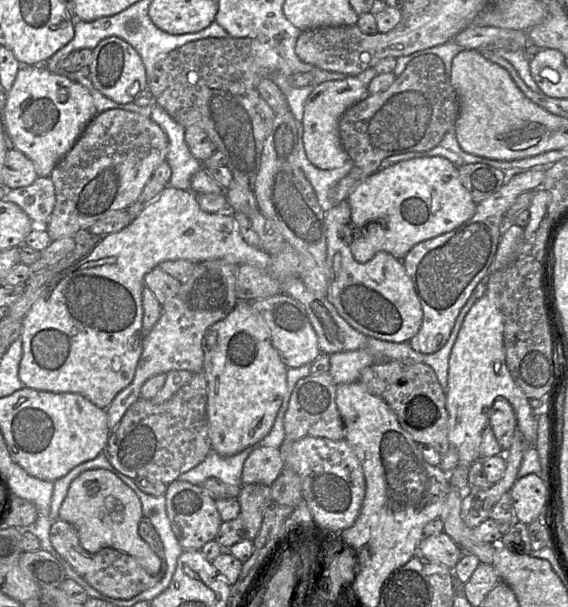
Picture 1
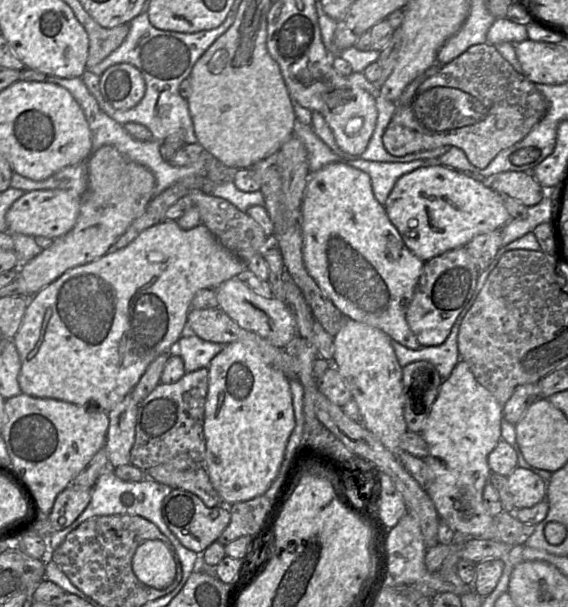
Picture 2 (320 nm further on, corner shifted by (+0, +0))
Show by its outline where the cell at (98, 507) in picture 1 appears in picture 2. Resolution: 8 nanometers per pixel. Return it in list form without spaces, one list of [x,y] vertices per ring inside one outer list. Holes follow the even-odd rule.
[[[147,540],[139,545],[132,558],[132,569],[136,577],[145,585],[154,589],[168,587],[176,576],[176,551],[171,553],[169,548],[160,540]]]

